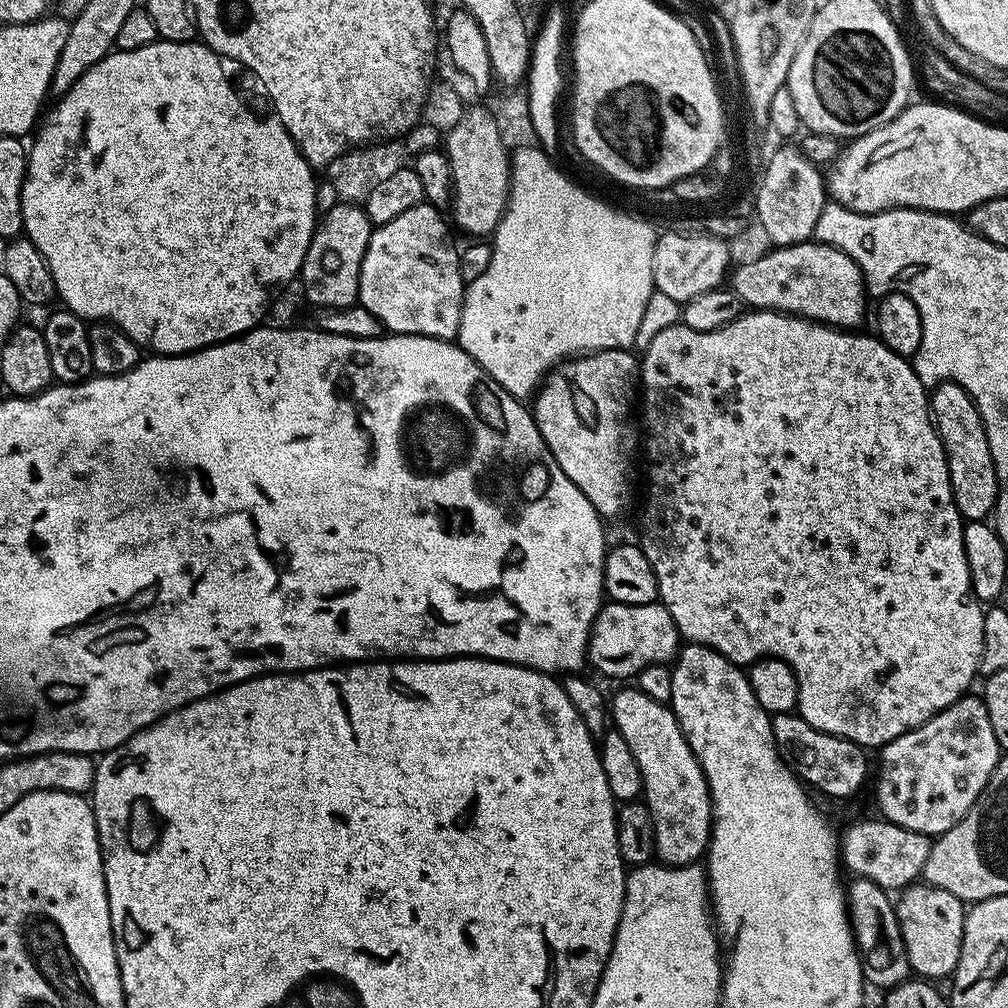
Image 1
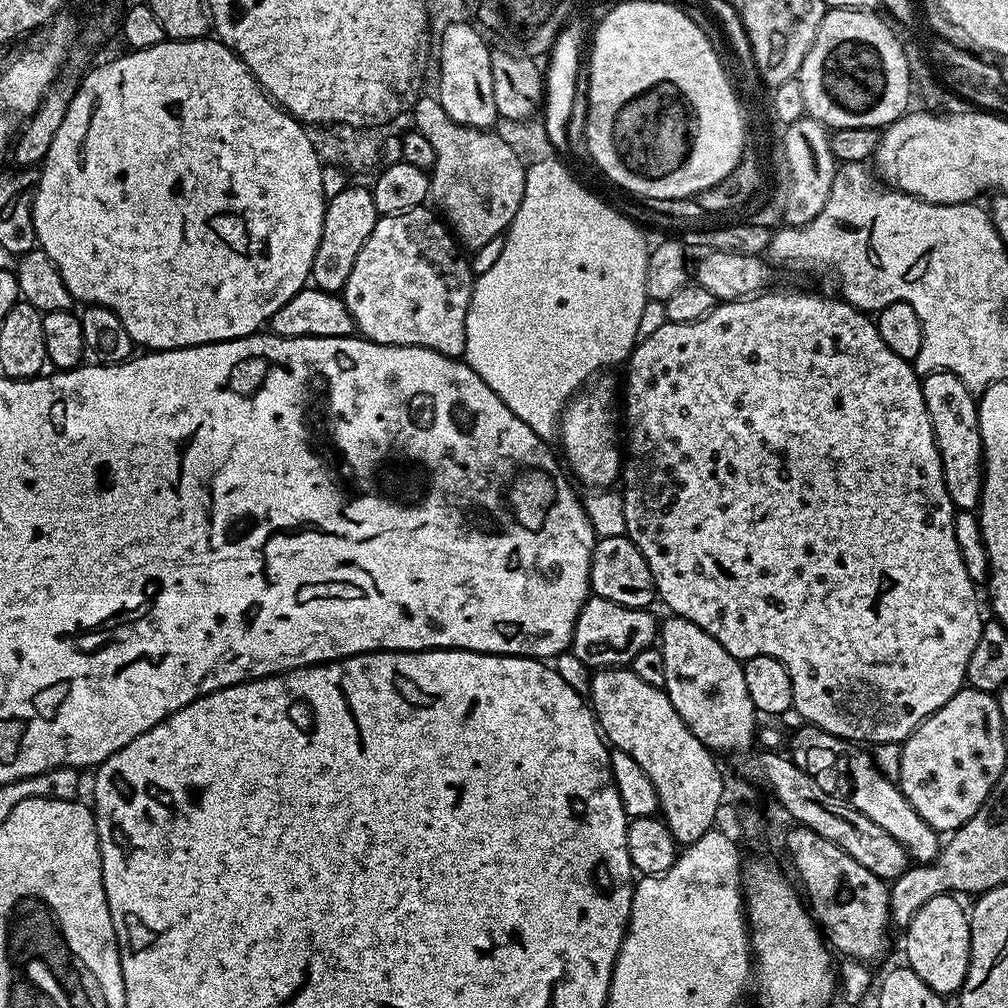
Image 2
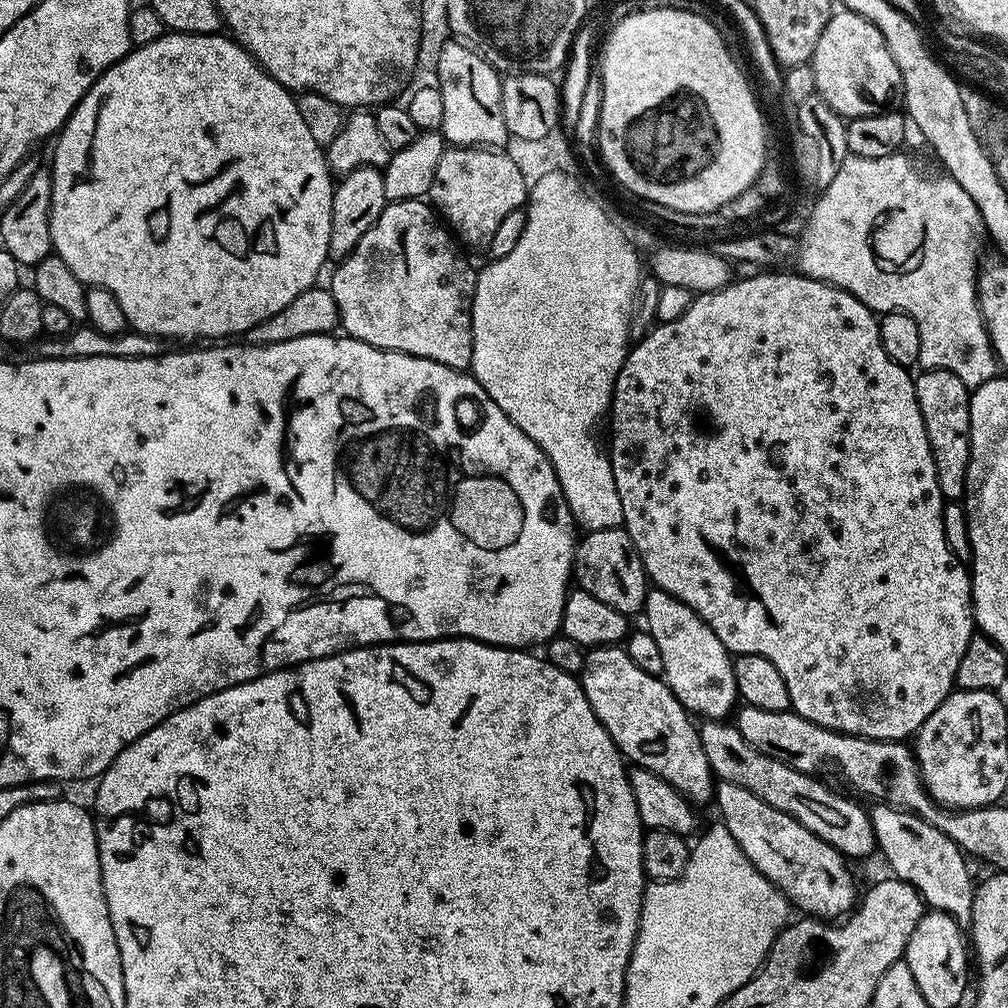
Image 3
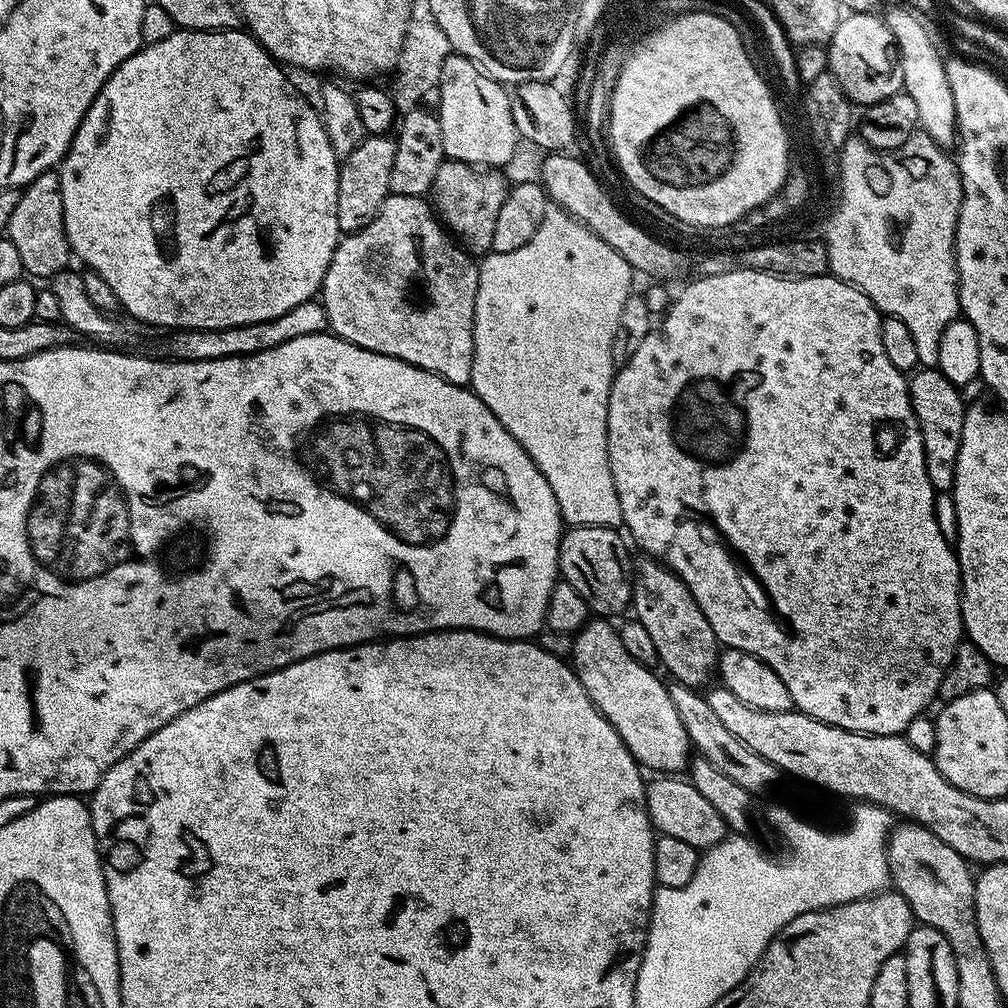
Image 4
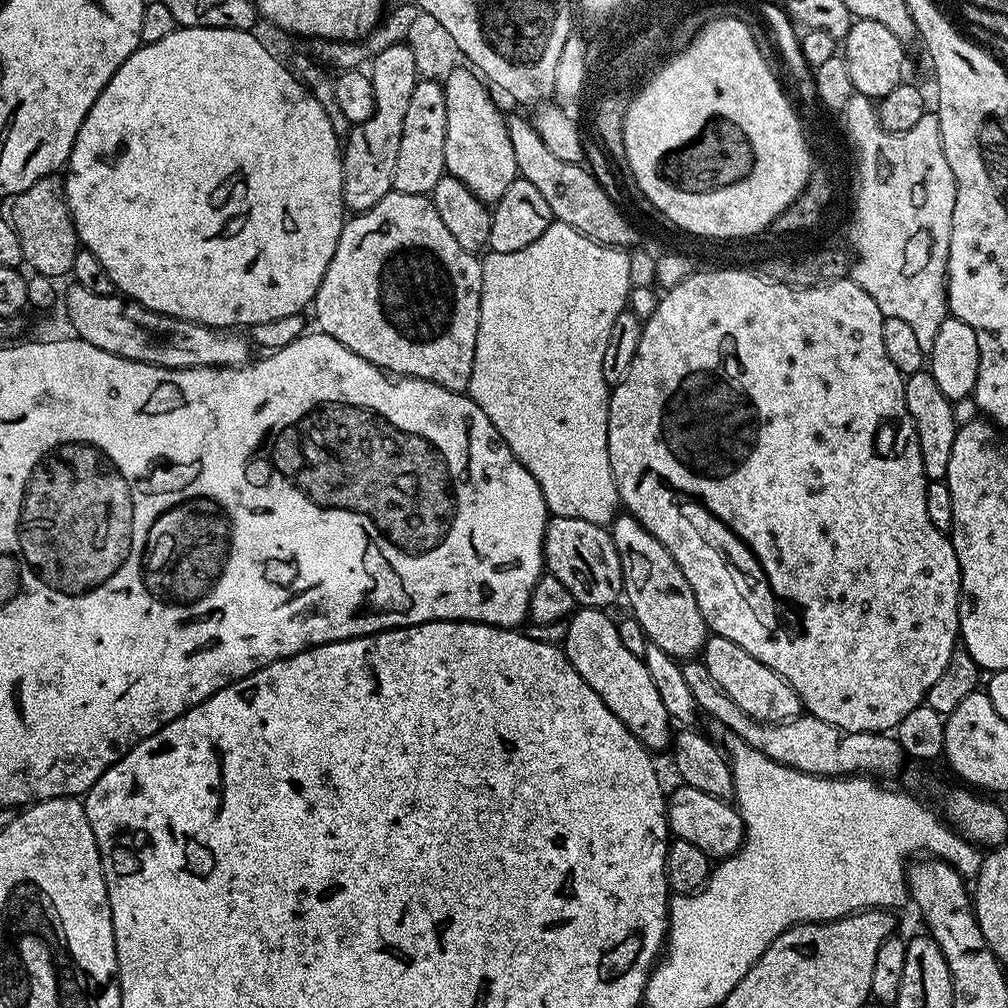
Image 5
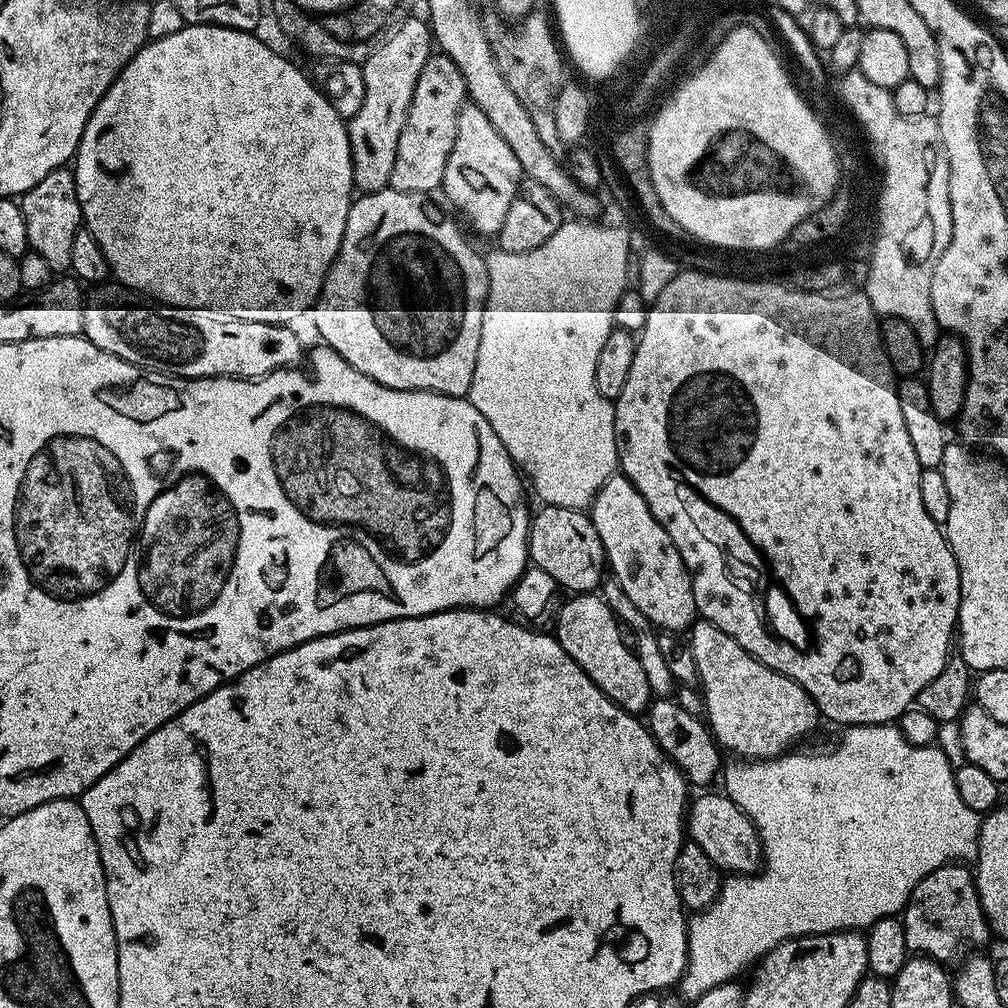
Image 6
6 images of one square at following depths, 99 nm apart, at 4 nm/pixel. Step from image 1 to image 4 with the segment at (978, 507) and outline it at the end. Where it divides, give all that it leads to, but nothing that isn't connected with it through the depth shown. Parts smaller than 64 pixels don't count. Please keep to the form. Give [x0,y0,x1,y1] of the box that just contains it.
[908,366,966,494]

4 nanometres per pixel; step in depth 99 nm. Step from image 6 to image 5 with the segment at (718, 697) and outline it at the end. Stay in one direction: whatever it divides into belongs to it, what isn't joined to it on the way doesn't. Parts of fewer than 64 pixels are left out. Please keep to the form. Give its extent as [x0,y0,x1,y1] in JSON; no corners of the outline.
[702,634,802,724]

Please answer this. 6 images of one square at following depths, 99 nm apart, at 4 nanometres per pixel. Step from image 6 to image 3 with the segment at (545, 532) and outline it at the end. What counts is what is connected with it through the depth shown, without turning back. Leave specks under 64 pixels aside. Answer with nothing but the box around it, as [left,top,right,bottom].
[574,527,650,614]

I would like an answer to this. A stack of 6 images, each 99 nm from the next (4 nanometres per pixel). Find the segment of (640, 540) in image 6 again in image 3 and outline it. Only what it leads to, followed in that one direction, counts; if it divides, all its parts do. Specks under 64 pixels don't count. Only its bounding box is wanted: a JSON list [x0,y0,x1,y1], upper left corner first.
[642,586,738,718]

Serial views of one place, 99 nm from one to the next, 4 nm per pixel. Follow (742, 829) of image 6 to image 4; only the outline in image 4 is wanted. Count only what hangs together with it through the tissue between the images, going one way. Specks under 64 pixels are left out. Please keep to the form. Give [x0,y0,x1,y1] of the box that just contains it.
[646,774,730,850]

